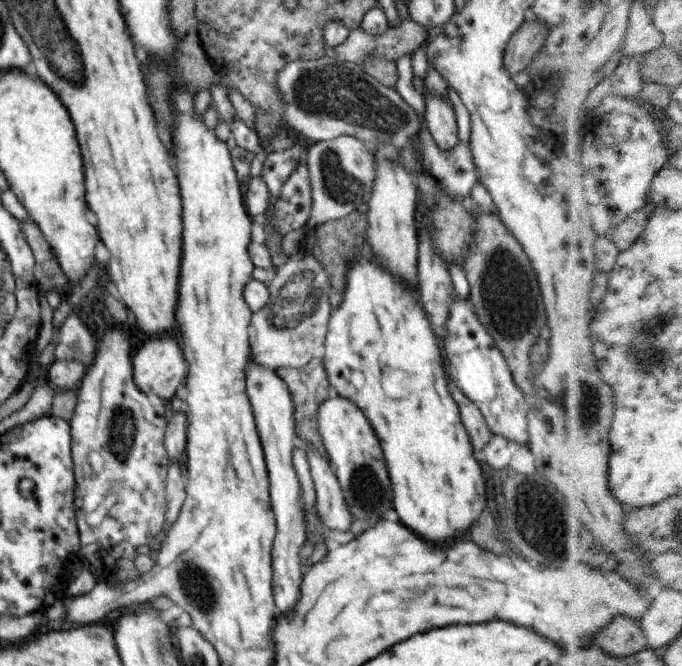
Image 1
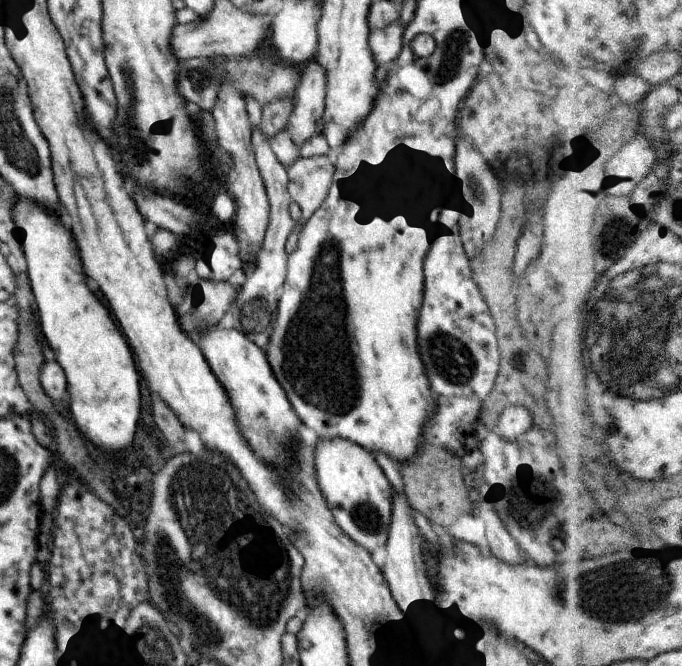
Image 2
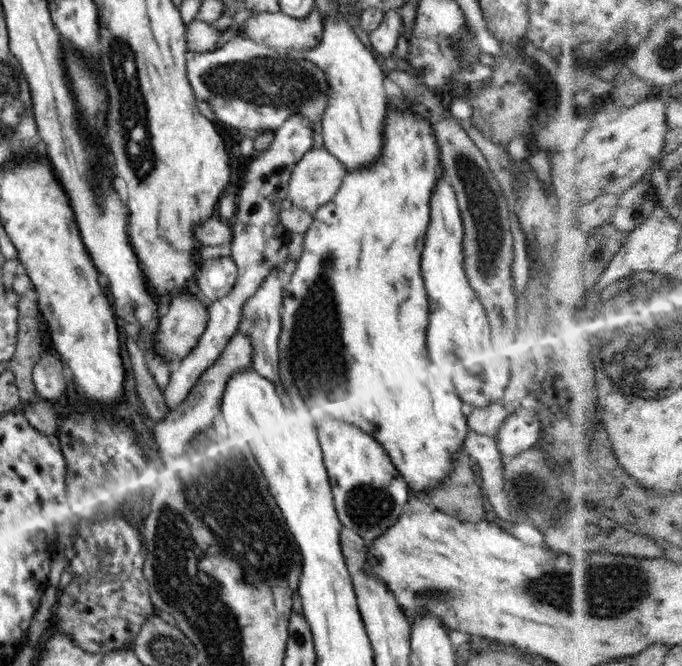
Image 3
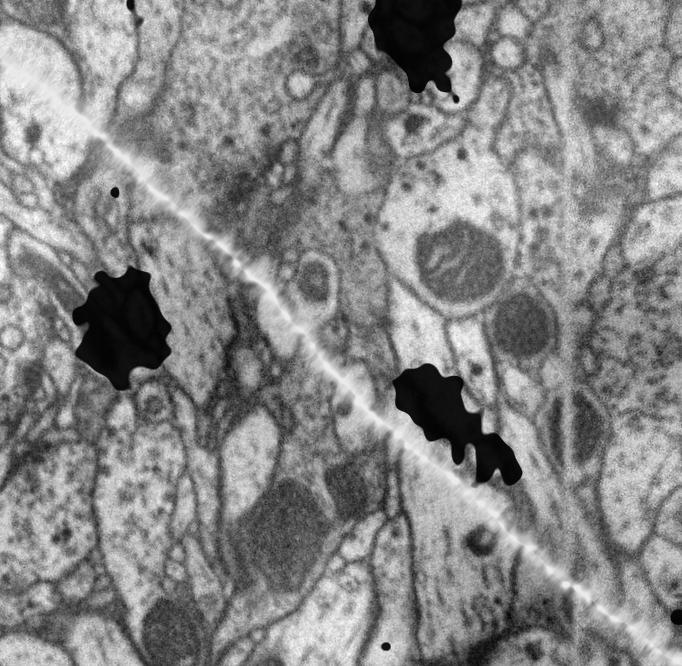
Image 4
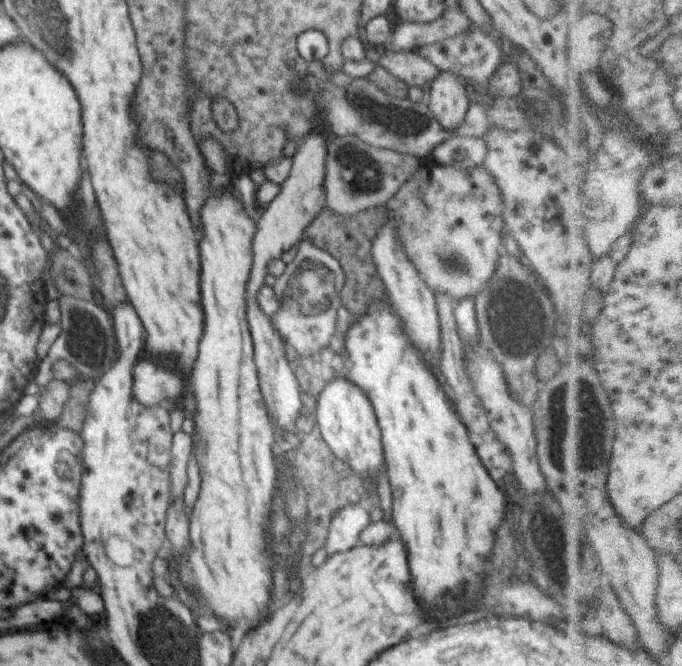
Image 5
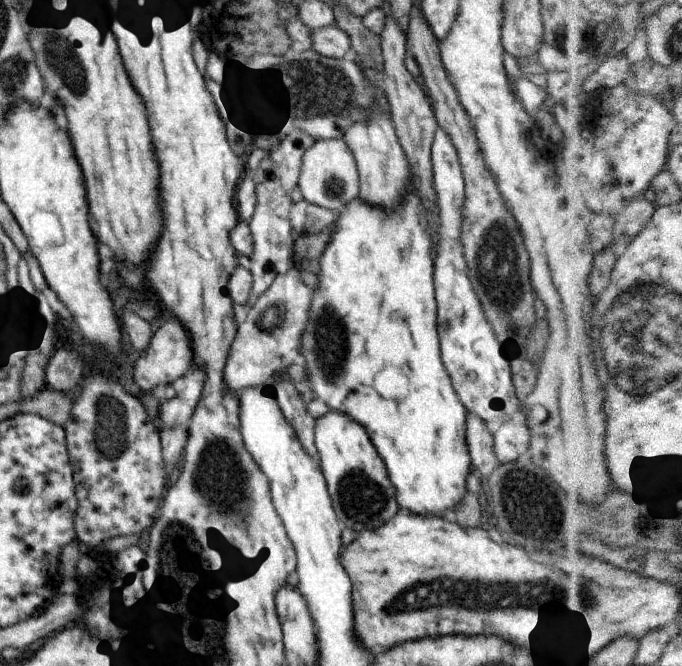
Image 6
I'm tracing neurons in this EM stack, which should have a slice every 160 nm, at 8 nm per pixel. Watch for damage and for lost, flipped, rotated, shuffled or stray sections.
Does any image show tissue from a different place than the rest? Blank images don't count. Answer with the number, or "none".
none

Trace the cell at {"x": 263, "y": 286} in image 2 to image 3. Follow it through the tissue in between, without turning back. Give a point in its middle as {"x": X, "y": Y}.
{"x": 262, "y": 320}

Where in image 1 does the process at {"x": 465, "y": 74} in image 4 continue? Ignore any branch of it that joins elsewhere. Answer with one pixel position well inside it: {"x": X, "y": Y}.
{"x": 439, "y": 116}

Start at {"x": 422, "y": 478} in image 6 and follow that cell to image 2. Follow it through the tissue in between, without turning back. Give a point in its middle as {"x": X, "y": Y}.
{"x": 345, "y": 343}

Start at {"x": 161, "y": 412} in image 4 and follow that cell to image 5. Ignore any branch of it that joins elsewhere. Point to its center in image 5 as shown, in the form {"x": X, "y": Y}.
{"x": 153, "y": 383}

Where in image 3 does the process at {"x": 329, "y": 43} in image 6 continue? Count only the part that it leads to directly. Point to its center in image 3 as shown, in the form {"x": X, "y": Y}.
{"x": 278, "y": 31}

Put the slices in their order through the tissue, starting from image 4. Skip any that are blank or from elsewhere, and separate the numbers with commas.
4, 5, 1, 6, 3, 2

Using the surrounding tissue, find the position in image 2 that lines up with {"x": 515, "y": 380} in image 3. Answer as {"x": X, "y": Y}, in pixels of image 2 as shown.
{"x": 509, "y": 383}

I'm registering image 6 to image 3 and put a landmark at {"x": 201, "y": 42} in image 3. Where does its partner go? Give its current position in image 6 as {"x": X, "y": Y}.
{"x": 207, "y": 40}

